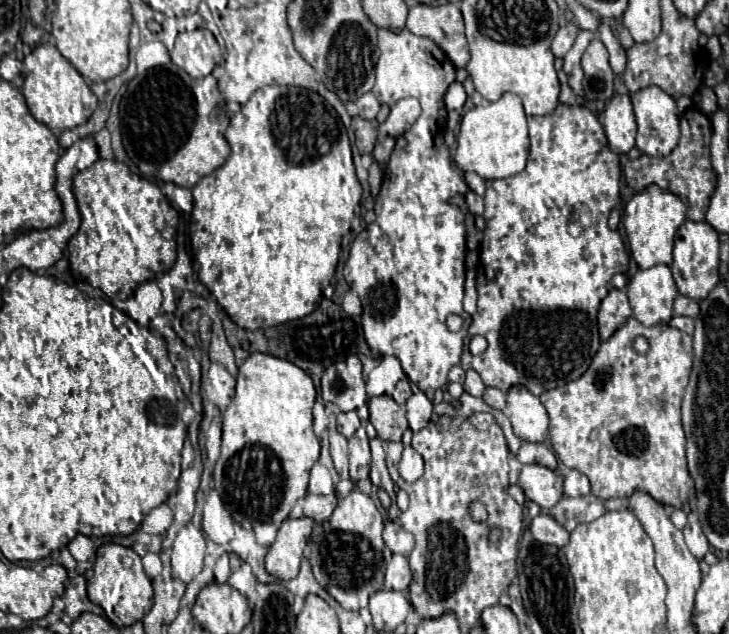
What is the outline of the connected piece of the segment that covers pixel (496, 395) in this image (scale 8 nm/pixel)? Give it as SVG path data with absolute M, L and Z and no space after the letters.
M487 388L485 394L483 394L483 400L485 400L489 406L497 408L497 410L503 410L503 408L505 408L505 394L503 394L501 390L497 390L497 388Z

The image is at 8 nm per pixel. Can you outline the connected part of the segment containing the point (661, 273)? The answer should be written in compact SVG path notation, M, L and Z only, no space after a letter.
M657 264L647 270L637 270L627 284L627 296L633 316L643 326L669 322L677 296L671 268L667 264Z

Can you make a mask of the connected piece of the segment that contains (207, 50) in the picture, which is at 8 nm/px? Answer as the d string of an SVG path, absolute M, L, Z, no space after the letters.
M197 28L177 36L171 60L191 78L205 78L221 62L221 48L209 30Z

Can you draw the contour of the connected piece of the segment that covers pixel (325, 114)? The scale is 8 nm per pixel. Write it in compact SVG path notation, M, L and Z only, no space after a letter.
M265 86L265 88L259 88L235 116L231 116L231 124L225 130L225 138L231 146L229 158L225 160L221 168L201 178L193 188L193 212L191 212L189 236L195 250L195 258L199 262L199 280L217 298L219 306L231 316L231 320L241 328L247 328L247 330L271 328L289 320L303 318L319 306L321 298L330 299L334 294L334 288L327 284L331 282L335 274L342 238L351 230L351 220L355 218L355 210L360 206L363 194L363 188L355 174L351 144L349 144L345 126L341 124L341 118L337 116L337 112L329 108L329 104L325 106L325 100L317 92L299 88L299 86Z

